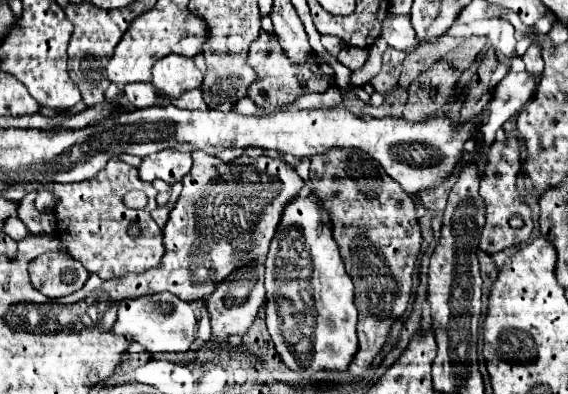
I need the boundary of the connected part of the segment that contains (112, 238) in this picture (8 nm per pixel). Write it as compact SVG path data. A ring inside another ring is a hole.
M112 158L96 177L68 184L50 184L50 191L60 197L56 207L58 225L56 235L64 241L68 253L78 259L90 273L96 273L102 279L122 277L128 273L142 273L146 269L158 267L164 255L162 229L150 219L150 211L156 207L156 189L152 183L142 183L138 179L138 169ZM130 189L142 189L148 195L148 205L144 209L128 209L122 203L124 193ZM138 223L140 235L130 239L128 225Z

